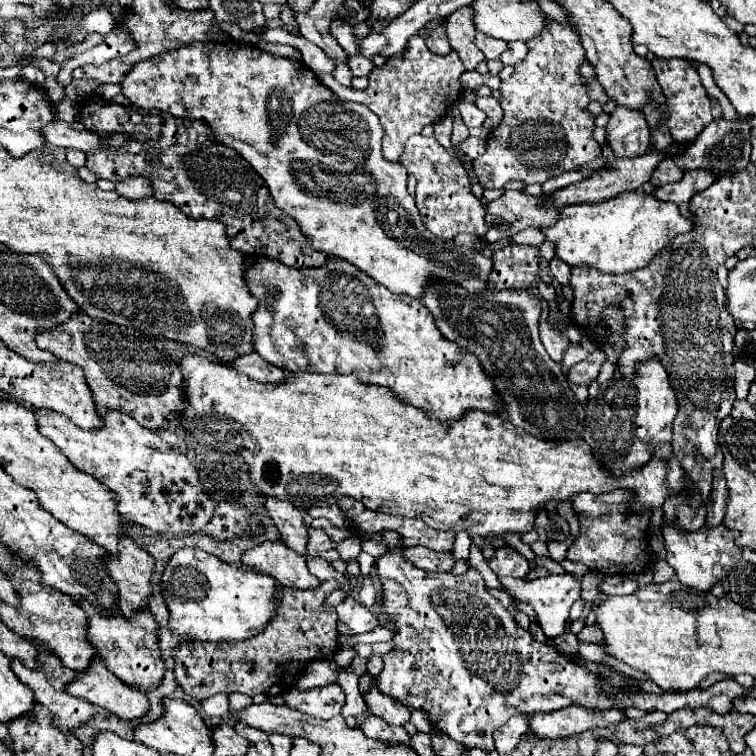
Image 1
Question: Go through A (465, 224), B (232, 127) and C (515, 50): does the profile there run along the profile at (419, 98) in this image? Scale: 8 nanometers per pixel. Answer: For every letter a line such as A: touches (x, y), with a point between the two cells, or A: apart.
A: touches (404, 144)
B: touches (381, 127)
C: apart

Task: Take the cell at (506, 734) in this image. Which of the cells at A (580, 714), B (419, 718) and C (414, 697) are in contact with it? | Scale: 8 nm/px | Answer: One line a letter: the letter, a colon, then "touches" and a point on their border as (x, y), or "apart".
A: touches (529, 722)
B: apart
C: touches (503, 725)

